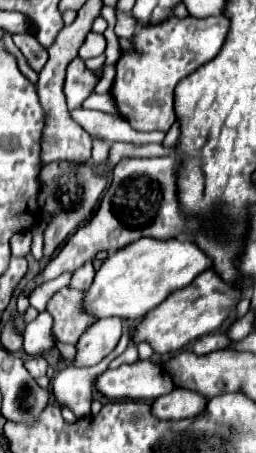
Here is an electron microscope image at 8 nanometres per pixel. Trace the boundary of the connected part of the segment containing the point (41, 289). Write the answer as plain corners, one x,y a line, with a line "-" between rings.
64,272
64,276
58,276
58,278
42,284
42,286
38,286
30,296
30,306
34,306
38,312
46,310
48,300
54,296
54,292
58,292
64,286
68,286
70,278
72,278
72,272

